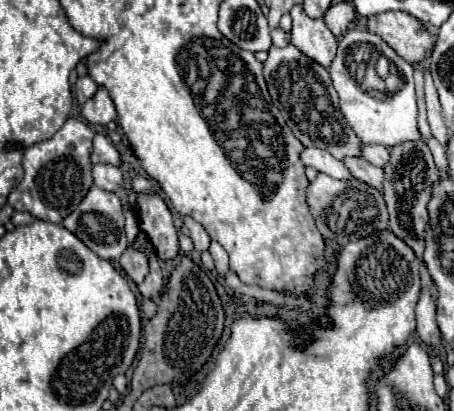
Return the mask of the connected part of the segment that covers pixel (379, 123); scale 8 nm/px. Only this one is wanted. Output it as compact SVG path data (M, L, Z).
M348 30L346 34L340 36L340 42L338 42L338 52L336 52L336 58L332 60L332 64L328 66L328 72L332 76L332 84L334 84L334 90L338 92L338 98L340 98L340 110L344 114L344 118L348 120L350 128L356 132L356 136L362 140L362 142L376 142L376 144L382 144L386 148L390 146L396 146L400 142L406 142L406 140L416 140L420 138L420 132L418 132L418 110L416 110L416 92L414 92L414 78L412 78L412 66L400 58L398 54L390 54L390 60L396 64L396 70L402 78L402 86L398 92L394 94L388 94L384 100L376 100L374 96L370 96L368 92L364 92L356 82L354 78L350 76L348 68L344 66L344 54L348 52L348 48L356 42L368 42L368 32L366 30Z

